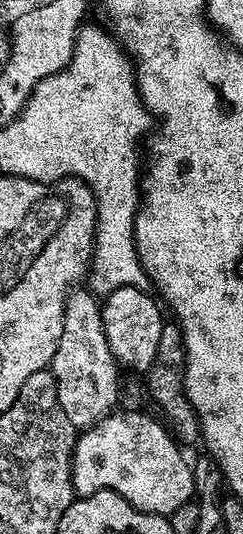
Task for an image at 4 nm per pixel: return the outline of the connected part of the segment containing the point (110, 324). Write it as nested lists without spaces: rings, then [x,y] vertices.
[[[118,288],[103,300],[101,306],[104,334],[107,335],[112,357],[123,368],[126,366],[140,373],[146,373],[154,361],[159,336],[162,335],[162,327],[166,323],[159,302],[156,303],[147,293],[148,291],[144,289]]]

